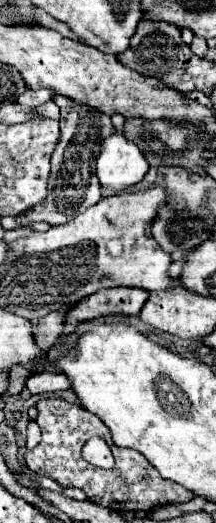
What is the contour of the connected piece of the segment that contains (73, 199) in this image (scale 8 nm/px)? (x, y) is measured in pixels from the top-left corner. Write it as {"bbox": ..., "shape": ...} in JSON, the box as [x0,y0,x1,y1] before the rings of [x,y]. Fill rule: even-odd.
{"bbox":[25,106,113,226],"shape":[[[73,106],[61,108],[61,140],[57,150],[51,156],[51,176],[47,182],[47,198],[39,202],[35,208],[25,212],[27,224],[35,220],[49,222],[51,226],[69,222],[75,214],[85,212],[89,206],[101,200],[101,186],[95,172],[95,160],[99,154],[99,144],[107,138],[113,130],[111,118],[95,108],[87,106]]]}

